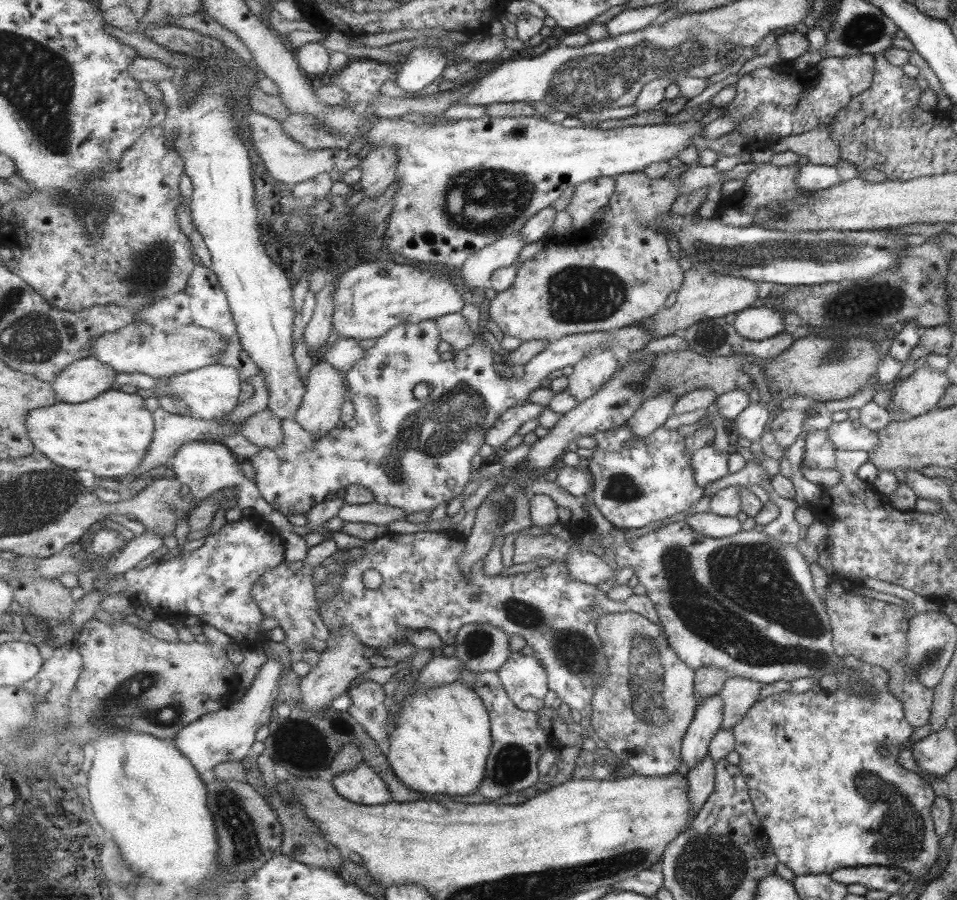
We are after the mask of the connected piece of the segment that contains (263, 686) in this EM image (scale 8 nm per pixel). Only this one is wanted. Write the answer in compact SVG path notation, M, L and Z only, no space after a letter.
M269 659L257 673L253 686L245 695L228 708L212 712L189 724L176 734L175 744L185 756L190 757L195 768L203 774L214 770L219 764L233 760L243 760L252 754L251 746L257 742L255 734L263 724L271 726L272 710L279 696L285 666L279 660Z

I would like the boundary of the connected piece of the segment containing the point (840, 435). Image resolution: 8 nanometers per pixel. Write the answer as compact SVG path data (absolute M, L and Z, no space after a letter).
M845 419L841 422L832 421L825 431L828 432L832 443L839 449L871 452L878 445L876 434L865 428L858 419Z

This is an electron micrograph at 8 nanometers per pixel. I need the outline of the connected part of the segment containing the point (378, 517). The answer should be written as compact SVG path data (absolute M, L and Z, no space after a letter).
M375 501L372 504L346 505L339 512L338 518L341 518L345 523L376 524L387 528L395 521L405 520L407 516L408 513L401 508L381 505Z

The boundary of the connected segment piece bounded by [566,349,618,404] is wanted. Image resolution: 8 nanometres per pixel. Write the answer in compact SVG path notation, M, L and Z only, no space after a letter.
M609 349L592 351L573 367L566 390L579 404L587 400L617 368L617 359Z

